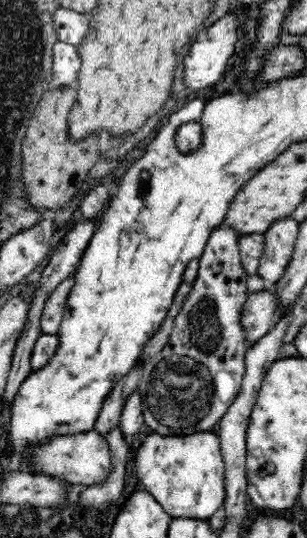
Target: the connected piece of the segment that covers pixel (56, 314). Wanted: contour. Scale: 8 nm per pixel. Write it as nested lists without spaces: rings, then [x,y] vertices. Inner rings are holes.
[[[73,276],[68,277],[64,282],[61,282],[56,290],[51,293],[50,297],[46,299],[44,303],[44,309],[42,309],[41,315],[41,327],[42,333],[48,335],[54,335],[58,333],[63,320],[66,302],[72,287],[75,285],[75,278]]]

